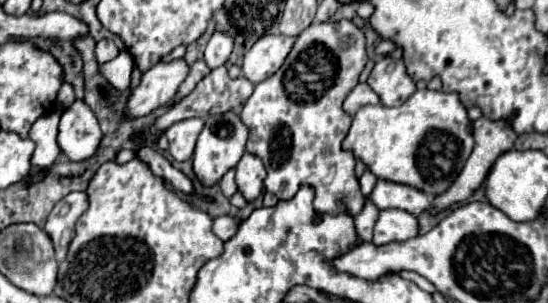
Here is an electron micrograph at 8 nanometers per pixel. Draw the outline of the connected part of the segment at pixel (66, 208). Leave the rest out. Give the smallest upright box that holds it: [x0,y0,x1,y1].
[44,193,88,261]

